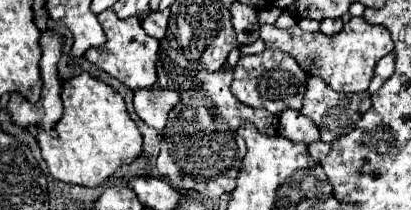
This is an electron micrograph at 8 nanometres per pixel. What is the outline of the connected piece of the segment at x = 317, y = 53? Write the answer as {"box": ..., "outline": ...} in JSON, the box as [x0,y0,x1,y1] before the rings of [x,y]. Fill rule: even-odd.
{"box":[259,18,393,92],"outline":[[[351,18],[341,32],[327,36],[323,32],[303,32],[299,26],[291,30],[279,30],[273,24],[263,24],[259,28],[259,38],[269,50],[281,50],[291,54],[297,64],[309,74],[323,78],[337,92],[365,92],[375,64],[393,50],[391,34],[385,26],[367,24],[363,18]]]}

